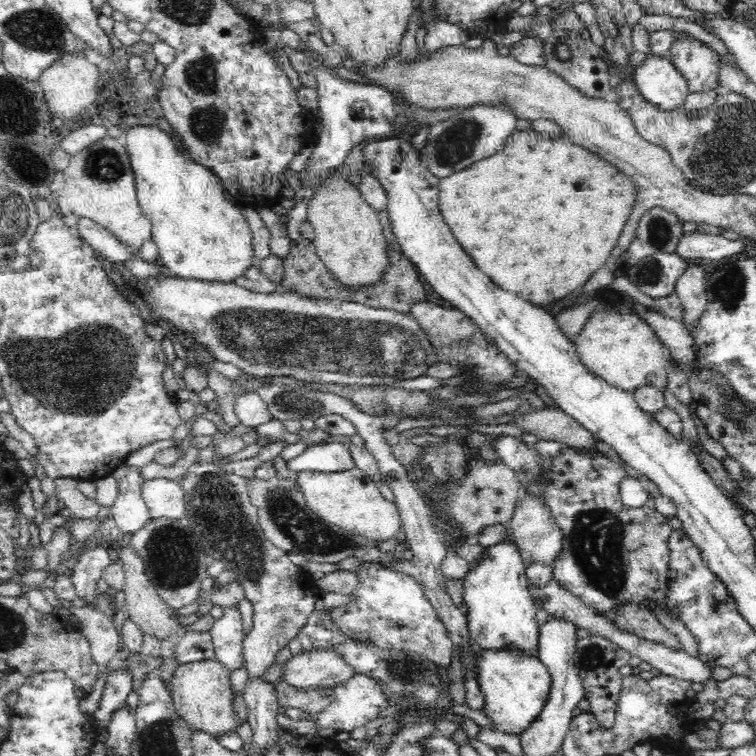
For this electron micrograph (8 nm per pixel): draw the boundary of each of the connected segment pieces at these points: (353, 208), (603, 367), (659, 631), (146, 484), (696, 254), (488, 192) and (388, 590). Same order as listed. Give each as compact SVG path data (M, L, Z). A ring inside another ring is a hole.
M334 169L307 201L307 221L313 226L313 245L330 274L348 291L376 286L389 266L385 229L375 211L362 198L360 189L345 181L346 172Z
M603 303L590 314L574 344L583 367L612 387L632 393L638 387L650 386L664 392L669 384L668 352L651 328L628 309L610 309Z
M624 604L618 612L612 614L612 621L618 629L636 634L646 640L664 644L664 646L678 650L681 644L676 636L668 631L658 618L642 607Z
M166 478L144 479L141 496L148 505L150 520L185 516L184 491L181 483Z
M698 230L684 234L677 244L675 253L688 260L704 258L706 260L722 261L726 257L744 252L741 240L729 240L722 235L704 233Z
M534 129L514 130L506 139L504 148L500 148L494 156L478 160L476 164L464 168L460 172L439 178L438 188L439 209L443 219L446 224L450 224L450 228L452 228L454 236L458 238L458 242L462 244L462 248L466 248L466 252L470 252L470 258L474 260L474 264L478 264L478 268L482 268L482 272L486 272L486 276L490 276L494 280L494 284L498 284L500 288L510 288L510 292L522 296L522 300L529 301L546 311L550 304L562 301L564 297L570 296L572 293L580 293L582 291L580 288L592 276L592 272L600 270L608 262L626 221L629 219L629 214L633 210L637 196L637 185L634 184L634 181L609 161L606 161L604 157L590 152L589 149L582 148L581 145L575 145L565 135L549 136L542 132L536 132Z
M364 562L364 566L357 571L360 585L352 594L355 601L328 608L334 623L342 631L343 639L354 641L372 641L380 648L402 650L412 656L426 657L435 664L450 664L452 662L453 642L448 636L440 615L435 611L434 605L428 600L424 588L408 574L398 572L391 565L379 562Z

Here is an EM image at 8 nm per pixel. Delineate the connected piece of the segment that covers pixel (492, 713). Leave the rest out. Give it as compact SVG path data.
M495 647L478 649L475 657L475 678L484 693L485 714L492 721L493 728L506 734L519 735L542 712L546 704L547 694L550 692L551 676L546 665L532 653L517 647Z

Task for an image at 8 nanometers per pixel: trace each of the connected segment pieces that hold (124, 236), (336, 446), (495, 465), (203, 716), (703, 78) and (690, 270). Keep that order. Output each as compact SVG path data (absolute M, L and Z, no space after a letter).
M106 136L74 153L64 172L65 185L54 196L58 214L75 214L93 220L107 228L129 254L138 254L142 244L152 240L152 223L137 199L137 183L129 153L117 139Z
M340 442L320 444L286 461L287 468L302 471L333 473L356 467L351 453Z
M474 458L470 460L470 472L464 478L464 483L450 490L446 511L449 511L454 521L461 525L466 538L470 540L474 534L482 532L486 526L508 524L516 510L516 502L519 500L518 487L518 474L505 465L500 458L495 460Z
M215 658L181 664L173 672L170 691L178 716L186 722L193 734L203 732L211 738L216 738L240 726L234 711L236 695L231 684L231 671Z
M685 31L673 37L671 62L686 80L691 95L708 95L718 90L718 70L722 59L716 51Z
M690 262L675 286L675 293L685 306L685 318L681 322L688 330L692 330L698 325L700 316L707 310L705 286L706 274L704 275L702 267Z

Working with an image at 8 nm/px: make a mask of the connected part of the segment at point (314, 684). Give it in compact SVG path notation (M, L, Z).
M319 648L298 653L286 661L282 682L295 690L334 689L357 672L336 651Z

